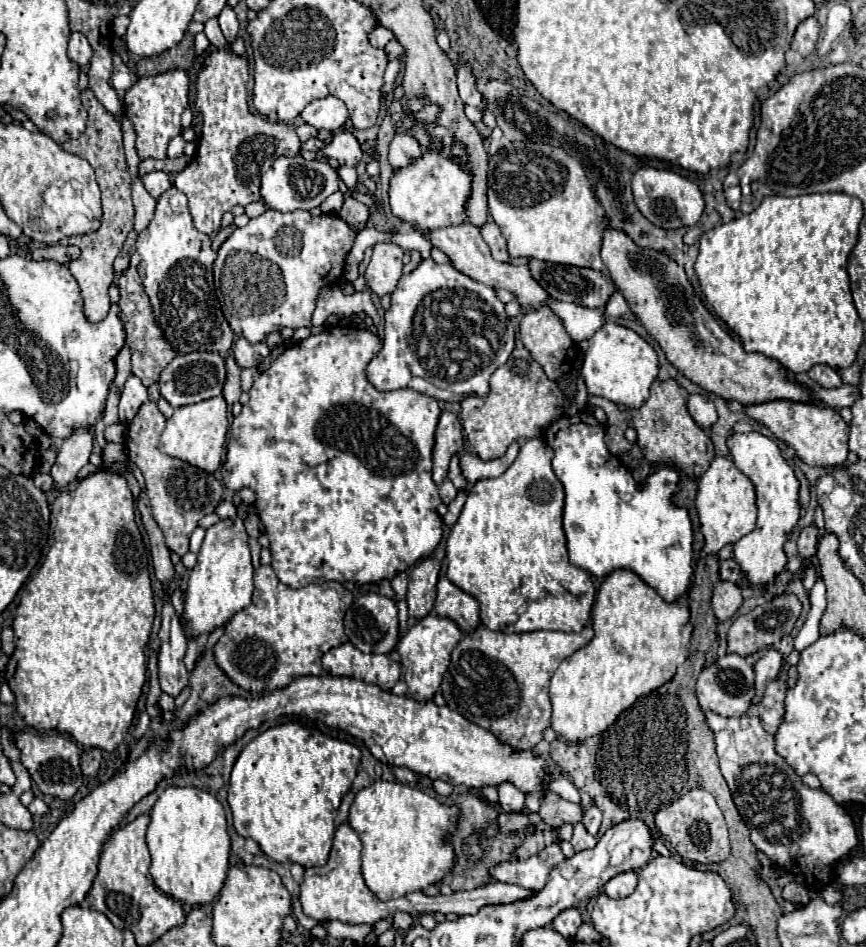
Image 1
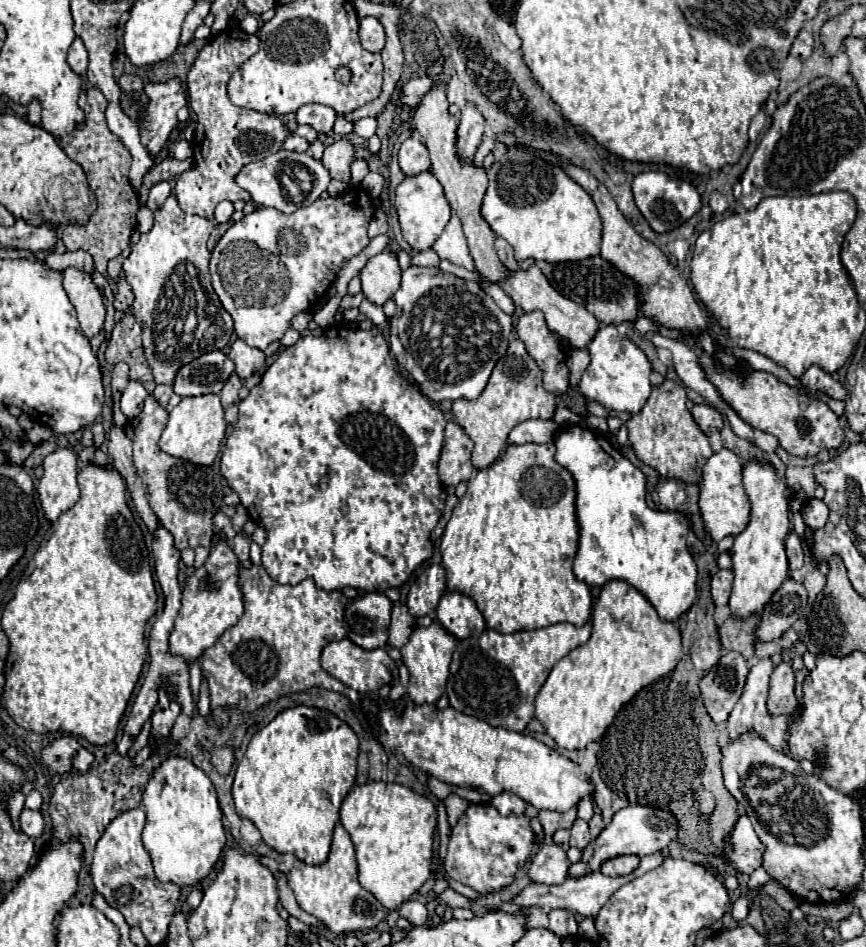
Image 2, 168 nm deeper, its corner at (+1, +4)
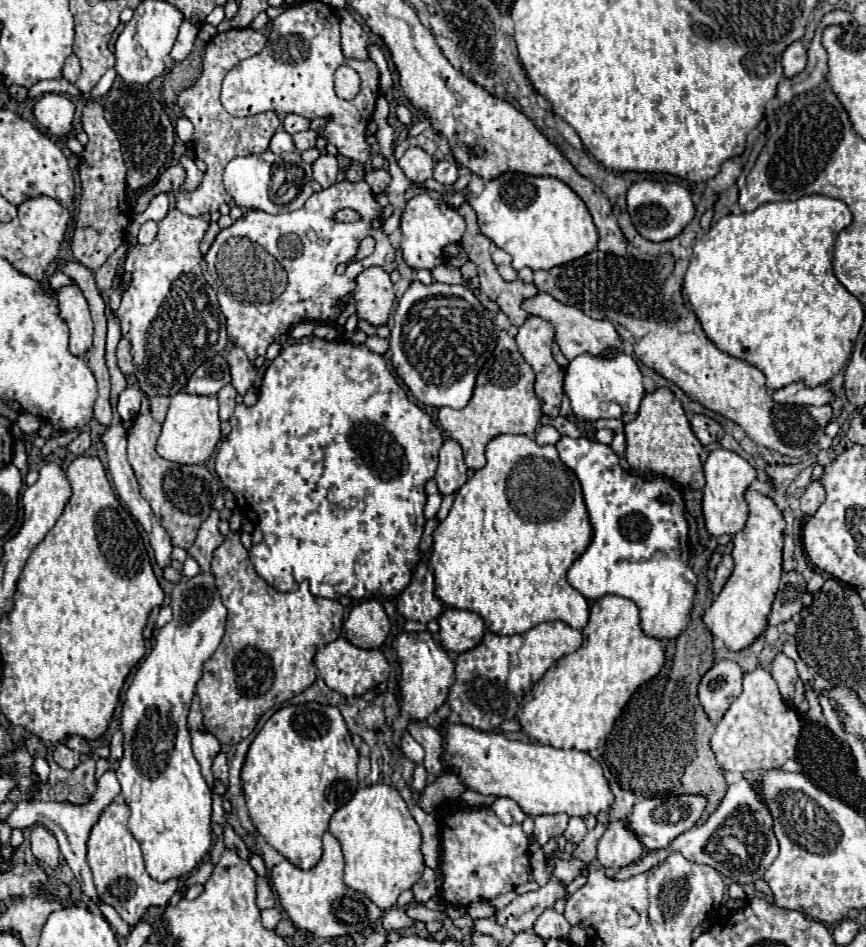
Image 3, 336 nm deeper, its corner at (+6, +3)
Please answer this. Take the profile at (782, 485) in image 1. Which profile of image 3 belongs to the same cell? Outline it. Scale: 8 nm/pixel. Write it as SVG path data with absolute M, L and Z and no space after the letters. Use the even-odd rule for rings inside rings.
M748 488L744 492L744 498L748 502L750 516L744 530L740 530L732 540L734 572L710 610L704 614L704 622L708 624L710 632L720 638L730 650L742 650L762 634L782 576L784 516L770 496L764 496L754 488Z

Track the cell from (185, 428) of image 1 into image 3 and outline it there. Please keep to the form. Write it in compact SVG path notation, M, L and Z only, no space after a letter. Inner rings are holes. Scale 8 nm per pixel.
M176 394L170 402L166 420L162 424L162 434L156 442L156 452L178 464L206 464L216 444L220 442L220 418L218 400L214 396L192 396Z

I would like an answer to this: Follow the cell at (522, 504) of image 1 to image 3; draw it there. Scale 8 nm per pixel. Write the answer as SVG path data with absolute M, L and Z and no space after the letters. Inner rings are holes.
M502 434L496 436L488 442L486 446L486 466L476 470L474 476L458 490L458 496L450 508L450 514L446 516L446 520L440 522L440 526L434 532L434 546L432 546L432 556L430 556L429 567L434 570L434 578L436 578L436 596L450 608L460 608L460 610L472 610L478 616L482 616L486 628L494 634L500 636L510 636L510 634L520 634L526 632L542 622L552 622L552 620L562 620L568 626L582 630L588 624L588 602L586 598L574 590L568 580L566 580L566 572L572 566L572 562L586 550L586 546L590 544L590 520L586 514L586 506L584 506L584 498L582 498L582 490L580 490L580 482L576 478L574 472L570 472L558 458L558 452L554 446L538 446L532 438L528 436L512 436L512 434Z

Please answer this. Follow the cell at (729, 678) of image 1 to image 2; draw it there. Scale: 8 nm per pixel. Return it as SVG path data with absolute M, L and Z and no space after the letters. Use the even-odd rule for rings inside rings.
M727 651L721 661L701 679L701 697L711 719L727 719L739 701L749 665L741 653Z

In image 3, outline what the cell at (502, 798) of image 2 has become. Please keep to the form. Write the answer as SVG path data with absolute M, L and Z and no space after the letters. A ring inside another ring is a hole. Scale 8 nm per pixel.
M496 798L494 804L492 804L492 810L496 812L496 816L504 824L522 824L522 820L526 818L522 808L514 800L510 800L510 798Z

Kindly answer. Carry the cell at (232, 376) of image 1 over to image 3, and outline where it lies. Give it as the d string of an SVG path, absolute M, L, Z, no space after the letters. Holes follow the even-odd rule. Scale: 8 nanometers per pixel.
M226 384L218 394L216 394L218 402L220 402L220 420L228 420L234 412L236 406L236 390L232 388L232 384Z

